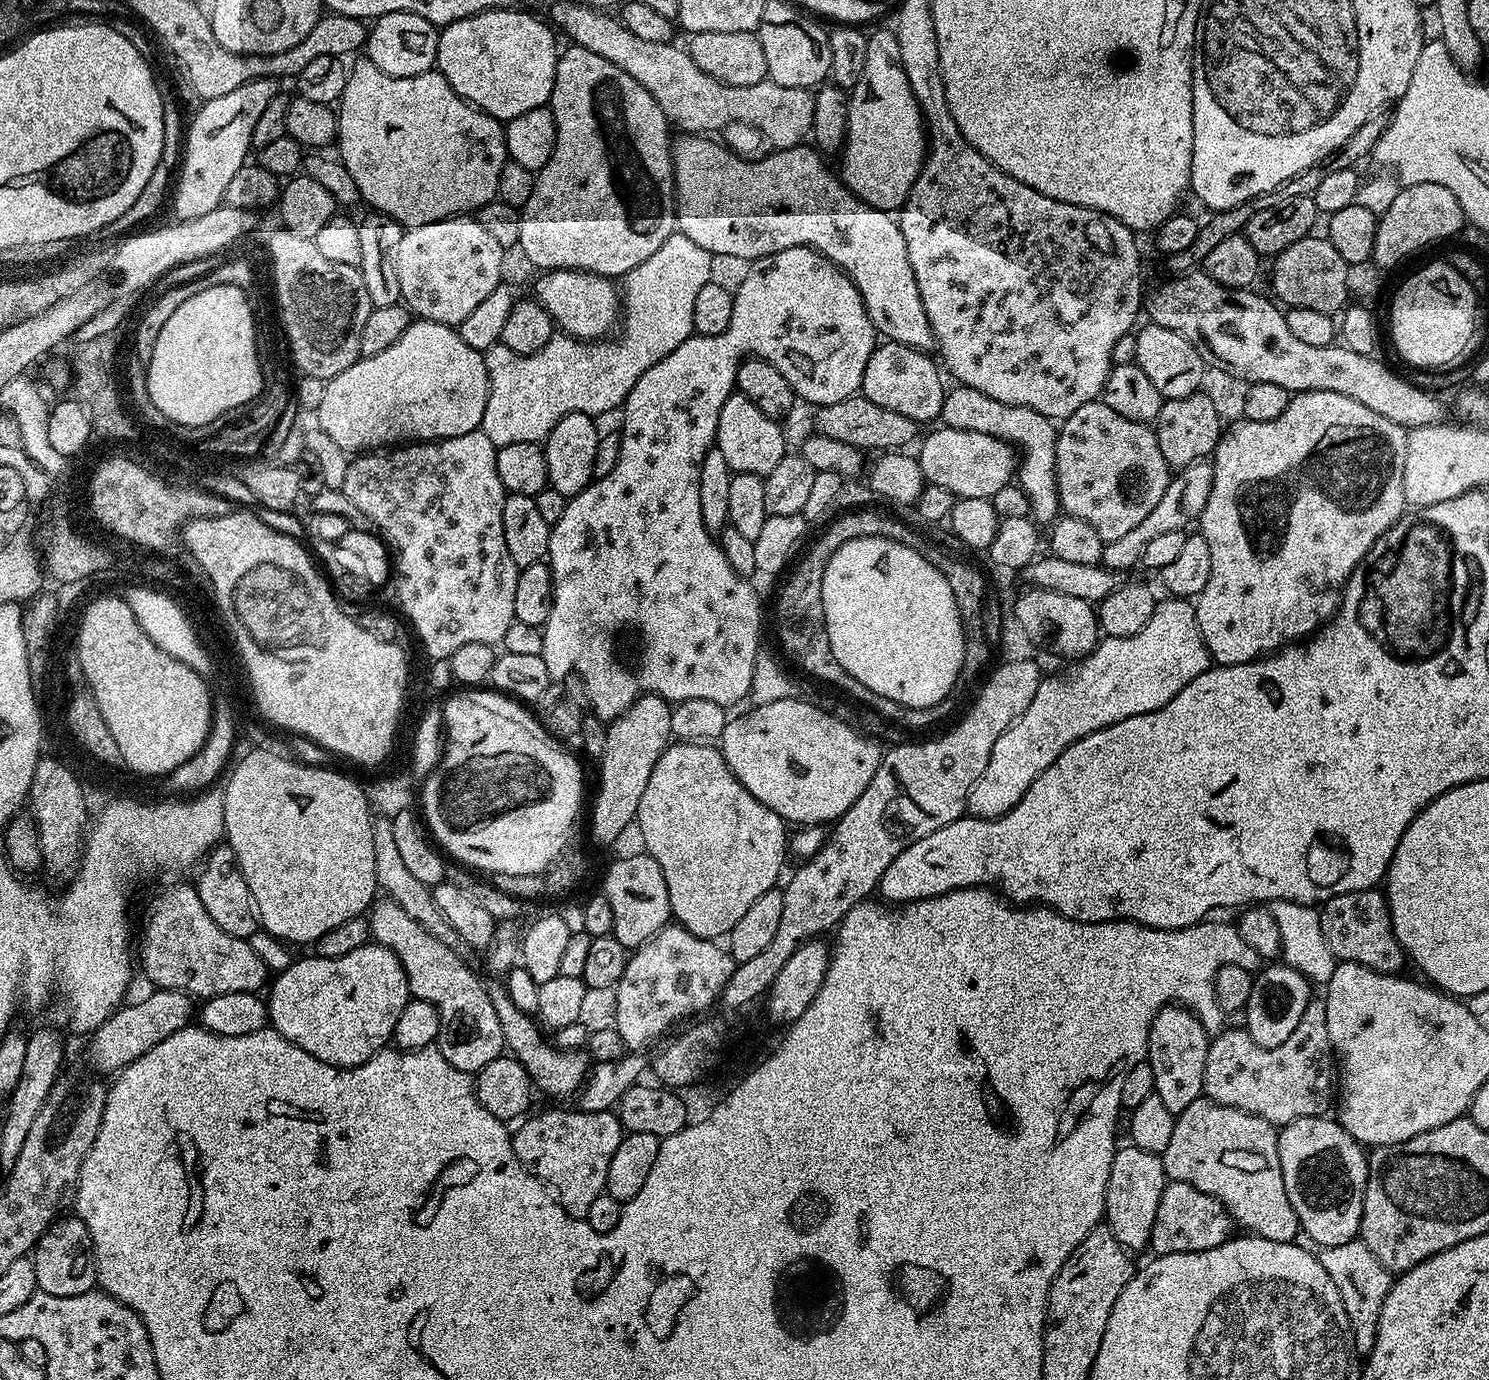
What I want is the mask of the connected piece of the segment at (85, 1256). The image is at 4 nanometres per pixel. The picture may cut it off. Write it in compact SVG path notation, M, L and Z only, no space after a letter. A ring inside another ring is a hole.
M59 1217L40 1236L32 1252L37 1289L55 1297L74 1297L93 1291L96 1286L96 1266L92 1239L79 1217Z

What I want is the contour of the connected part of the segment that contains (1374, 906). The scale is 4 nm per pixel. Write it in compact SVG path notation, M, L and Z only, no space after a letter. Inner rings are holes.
M1367 888L1350 894L1338 894L1324 901L1319 914L1322 938L1326 938L1326 946L1330 946L1337 961L1358 962L1375 972L1396 974L1403 969L1400 967L1406 964L1406 953L1392 929L1388 898L1383 891Z

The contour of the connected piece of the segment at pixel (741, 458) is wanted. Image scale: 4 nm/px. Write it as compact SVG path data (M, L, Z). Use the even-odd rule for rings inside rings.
M733 391L718 414L714 447L722 450L733 473L766 477L770 470L774 470L774 466L778 466L778 462L782 462L786 454L784 432L780 427L781 421L771 420L766 414L762 414L762 410L758 410L758 406L754 406L754 402L750 402L750 398L746 398L741 392Z

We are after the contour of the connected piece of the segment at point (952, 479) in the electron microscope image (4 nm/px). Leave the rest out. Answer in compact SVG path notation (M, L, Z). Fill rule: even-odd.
M937 426L924 441L921 439L918 459L925 481L946 486L957 498L982 498L991 500L1002 486L1013 483L1018 468L1018 452L1005 440L990 434L978 434L970 430L954 430Z

